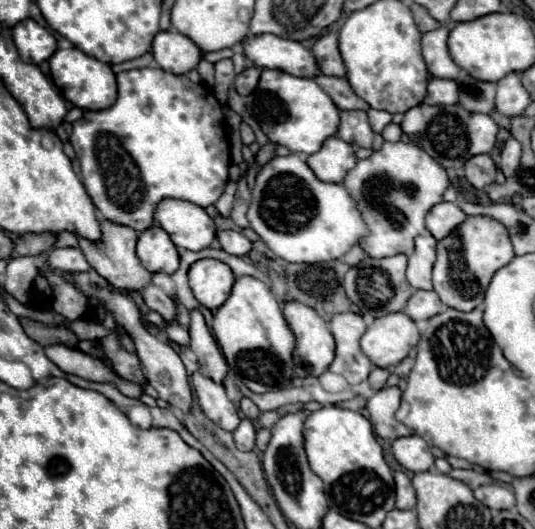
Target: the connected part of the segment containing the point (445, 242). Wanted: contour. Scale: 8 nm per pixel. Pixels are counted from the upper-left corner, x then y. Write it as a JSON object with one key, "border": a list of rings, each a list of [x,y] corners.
{"border":[[[469,216],[459,228],[437,244],[437,262],[433,266],[433,290],[443,304],[461,312],[479,308],[493,274],[513,260],[513,248],[505,226],[487,216]]]}

